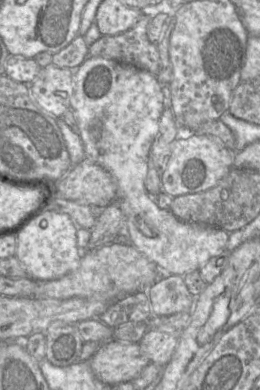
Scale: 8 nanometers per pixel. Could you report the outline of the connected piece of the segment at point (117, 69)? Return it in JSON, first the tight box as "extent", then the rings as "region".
{"extent":[71,57,229,276],"region":[[[87,57],[74,74],[74,93],[71,98],[79,135],[82,139],[85,158],[105,169],[118,188],[117,200],[125,216],[130,244],[166,274],[184,276],[198,271],[210,258],[225,250],[229,233],[221,228],[183,221],[170,210],[161,209],[146,191],[144,180],[147,174],[151,145],[159,130],[159,121],[164,110],[164,95],[155,75],[136,67],[102,57]]]}

